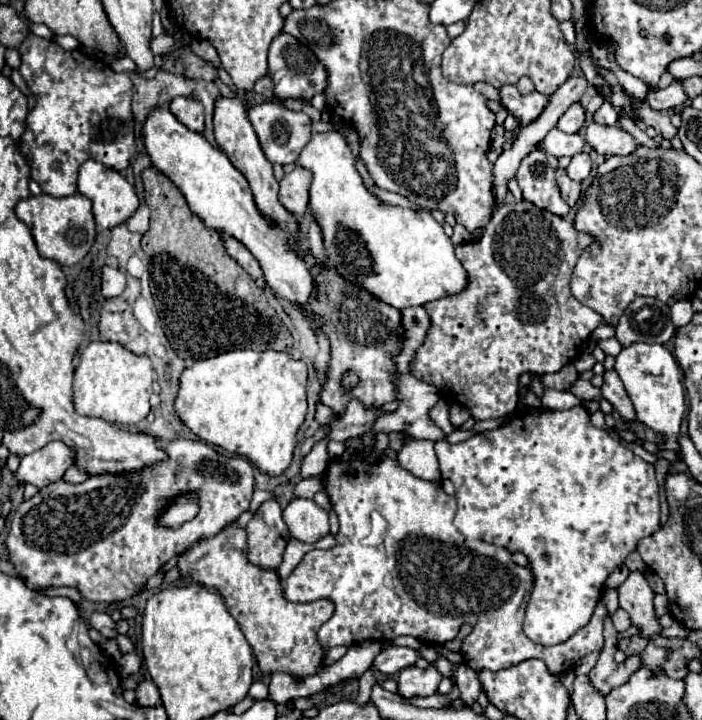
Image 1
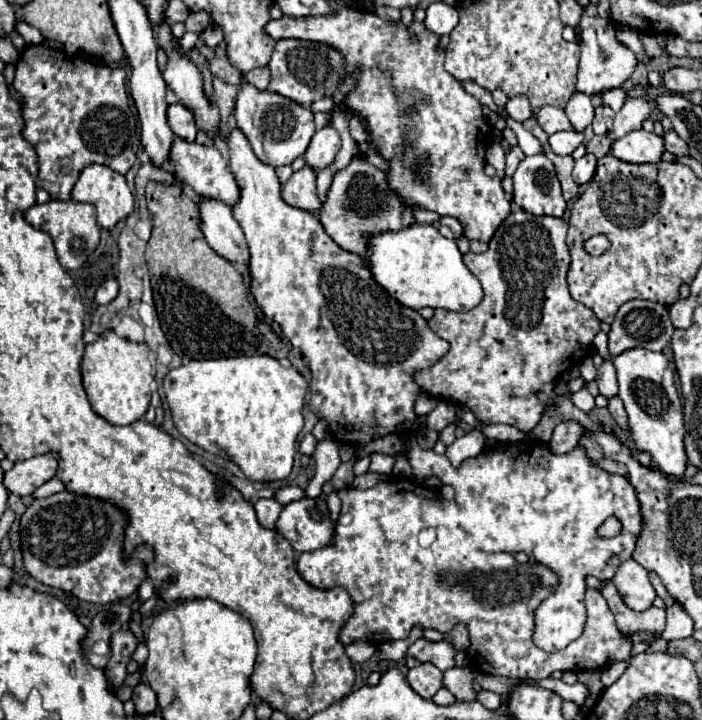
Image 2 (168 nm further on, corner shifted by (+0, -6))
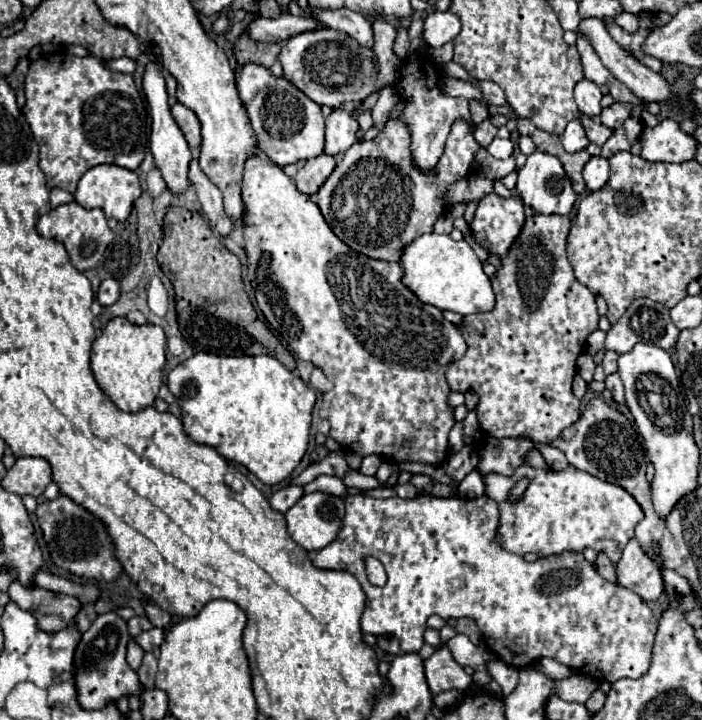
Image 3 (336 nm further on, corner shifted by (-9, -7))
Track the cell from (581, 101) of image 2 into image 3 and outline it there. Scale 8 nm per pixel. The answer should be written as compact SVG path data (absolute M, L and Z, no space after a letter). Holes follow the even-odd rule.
M579 81L575 85L575 103L579 107L579 111L587 117L595 117L601 113L601 91L593 81Z

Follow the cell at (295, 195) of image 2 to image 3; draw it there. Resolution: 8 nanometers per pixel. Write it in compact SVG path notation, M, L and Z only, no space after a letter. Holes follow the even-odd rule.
M319 155L315 159L309 159L305 163L303 169L299 169L299 173L295 175L295 185L301 193L305 195L313 195L319 191L319 187L327 181L327 177L331 175L331 171L335 169L335 157L329 155Z

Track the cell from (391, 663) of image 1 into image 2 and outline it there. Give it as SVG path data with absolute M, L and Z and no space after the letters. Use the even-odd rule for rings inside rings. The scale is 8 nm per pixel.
M426 638L416 640L406 652L406 656L414 656L420 662L430 662L430 664L438 666L440 670L454 668L456 666L456 654L458 654L458 650L454 648L452 642L446 642L446 640L428 642Z

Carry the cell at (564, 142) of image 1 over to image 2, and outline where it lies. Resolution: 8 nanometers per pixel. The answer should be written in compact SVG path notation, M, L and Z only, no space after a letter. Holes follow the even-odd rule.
M556 132L550 136L550 146L556 154L566 156L572 154L580 144L584 142L584 134L582 132Z

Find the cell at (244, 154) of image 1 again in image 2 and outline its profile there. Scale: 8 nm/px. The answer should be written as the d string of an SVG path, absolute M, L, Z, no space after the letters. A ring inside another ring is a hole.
M236 128L230 136L228 136L228 148L230 148L230 170L236 178L236 184L240 188L240 200L232 206L232 214L234 214L234 220L240 224L244 236L246 236L246 244L248 244L248 250L250 250L250 290L252 290L252 296L256 298L256 304L260 306L260 310L264 312L266 318L274 320L282 334L290 340L290 344L294 348L298 348L302 352L302 358L310 362L310 372L312 372L312 380L310 380L310 402L308 402L308 408L318 416L318 420L322 422L328 422L328 428L330 428L330 434L342 442L342 444L350 444L350 446L362 446L362 444L368 444L372 440L378 440L382 436L388 436L388 434L394 434L398 426L404 426L408 422L414 422L416 420L416 414L414 414L414 402L416 398L424 392L416 382L414 382L414 374L420 372L420 370L426 370L430 368L432 364L436 364L450 348L450 344L442 338L438 338L430 326L428 326L428 320L424 320L416 310L408 308L408 306L402 306L398 304L398 300L394 300L392 296L388 296L388 292L384 292L384 288L380 288L380 284L376 284L376 280L372 280L372 272L368 268L368 258L364 256L358 256L358 254L352 254L352 252L346 252L342 250L334 240L328 240L328 234L324 232L320 220L316 218L314 212L304 212L300 208L292 208L290 204L286 204L282 200L282 194L280 194L280 182L278 182L278 176L274 172L272 166L268 164L262 164L260 160L256 160L256 154L252 152L246 136Z

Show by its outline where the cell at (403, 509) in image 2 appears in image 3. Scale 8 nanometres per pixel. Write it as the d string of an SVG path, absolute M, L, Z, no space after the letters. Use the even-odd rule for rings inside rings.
M355 495L355 497L347 497L345 499L345 517L341 523L341 531L337 535L337 539L327 545L325 549L317 551L313 557L313 565L317 569L333 569L333 571L347 571L351 575L355 575L367 595L367 607L363 613L363 621L361 621L361 629L363 633L371 633L371 635L393 635L399 639L401 643L401 651L405 653L417 653L423 647L423 631L425 631L425 621L431 615L439 615L445 621L449 619L457 619L457 617L471 617L477 621L479 631L487 643L487 647L507 665L515 667L515 669L525 669L529 665L533 665L537 659L541 657L551 657L563 665L567 665L569 669L593 677L595 681L611 681L615 683L617 679L623 677L641 677L651 663L651 655L653 655L653 641L655 641L655 633L657 633L657 619L653 617L651 609L647 603L643 603L633 591L621 587L621 585L609 585L609 581L605 581L597 569L585 561L583 555L579 553L561 553L561 555L551 555L545 559L545 565L539 563L527 563L521 555L513 555L513 553L505 553L495 541L495 533L497 533L497 513L499 507L495 501L491 501L489 497L477 497L477 499L463 499L463 497L433 497L433 495L417 495L413 499L401 499L401 497L389 497L389 499L371 499L371 497L363 497L363 495ZM367 557L375 557L383 563L385 571L387 571L387 585L385 587L373 587L367 581L367 573L365 573L365 559Z

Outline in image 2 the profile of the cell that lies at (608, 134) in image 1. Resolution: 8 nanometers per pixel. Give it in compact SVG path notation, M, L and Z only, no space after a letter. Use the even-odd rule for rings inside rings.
M636 130L630 132L628 136L616 140L612 144L610 154L632 164L644 164L644 162L660 162L664 154L664 138L646 132L646 130Z

